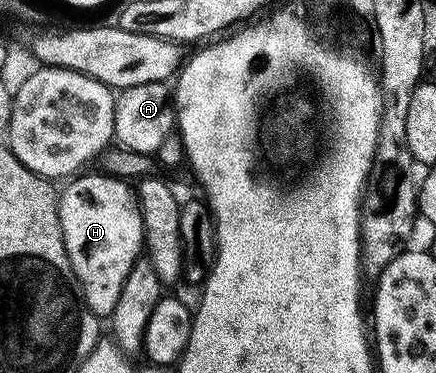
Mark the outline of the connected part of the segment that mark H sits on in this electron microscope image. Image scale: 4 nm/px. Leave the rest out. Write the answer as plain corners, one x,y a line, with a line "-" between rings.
109,175
86,176
71,180
65,186
67,189
61,190
60,227
64,231
66,254
82,285
88,307
99,319
110,319
146,249
146,217
129,180

